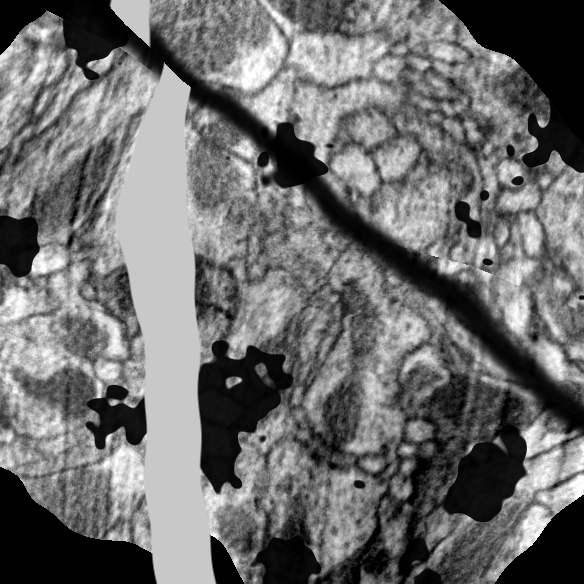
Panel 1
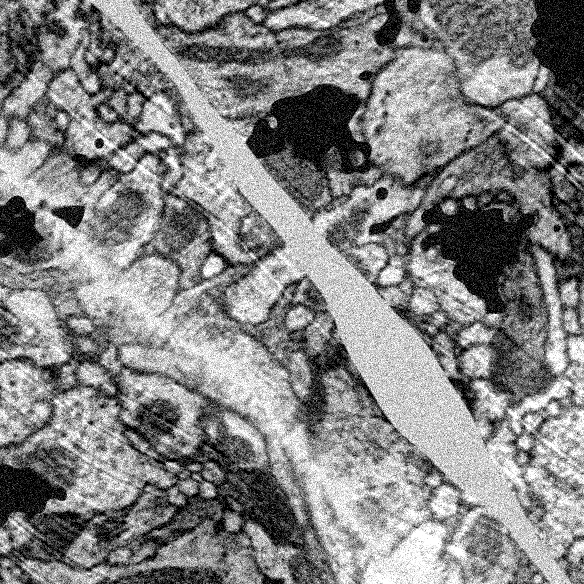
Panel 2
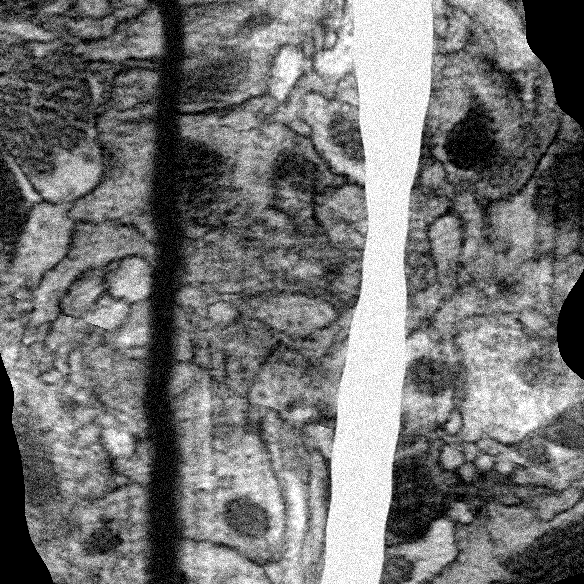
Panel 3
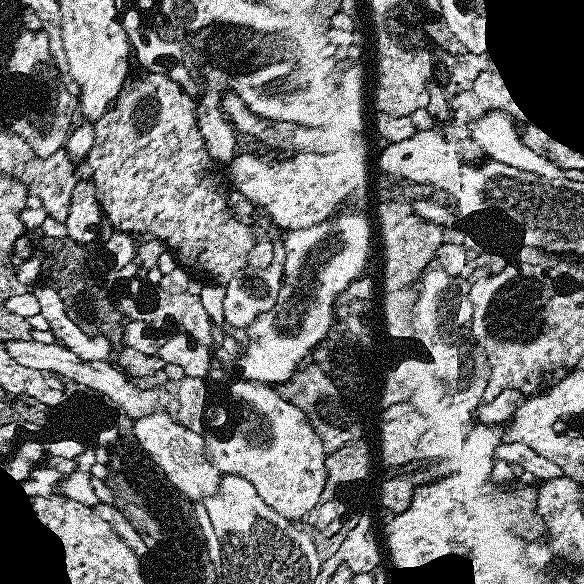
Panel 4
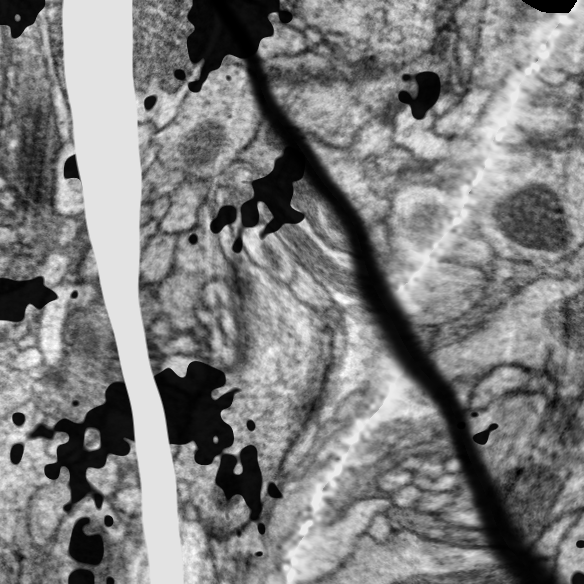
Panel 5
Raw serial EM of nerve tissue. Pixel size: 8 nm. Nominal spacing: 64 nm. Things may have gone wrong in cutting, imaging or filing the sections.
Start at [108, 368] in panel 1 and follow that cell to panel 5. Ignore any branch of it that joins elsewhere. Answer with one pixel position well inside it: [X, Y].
[477, 255]

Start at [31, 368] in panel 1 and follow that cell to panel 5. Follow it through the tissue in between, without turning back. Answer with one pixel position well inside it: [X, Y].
[545, 201]

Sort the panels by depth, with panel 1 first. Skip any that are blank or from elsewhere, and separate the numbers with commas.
1, 3, 2, 4, 5

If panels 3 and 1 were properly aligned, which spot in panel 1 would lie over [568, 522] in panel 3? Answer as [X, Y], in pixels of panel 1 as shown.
[442, 554]

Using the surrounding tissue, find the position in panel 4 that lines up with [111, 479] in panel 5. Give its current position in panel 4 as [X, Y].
[65, 165]

